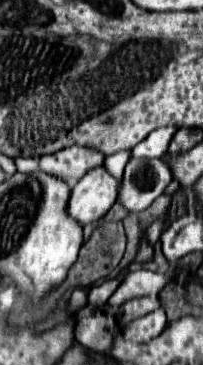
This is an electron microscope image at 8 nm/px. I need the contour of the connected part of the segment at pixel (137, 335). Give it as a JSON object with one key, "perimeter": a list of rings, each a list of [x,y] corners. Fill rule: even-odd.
{"perimeter":[[[156,308],[146,316],[140,316],[136,320],[132,320],[130,324],[124,326],[124,336],[128,340],[134,342],[146,342],[150,340],[150,336],[154,338],[156,334],[160,334],[160,330],[166,326],[166,312],[164,308]]]}

